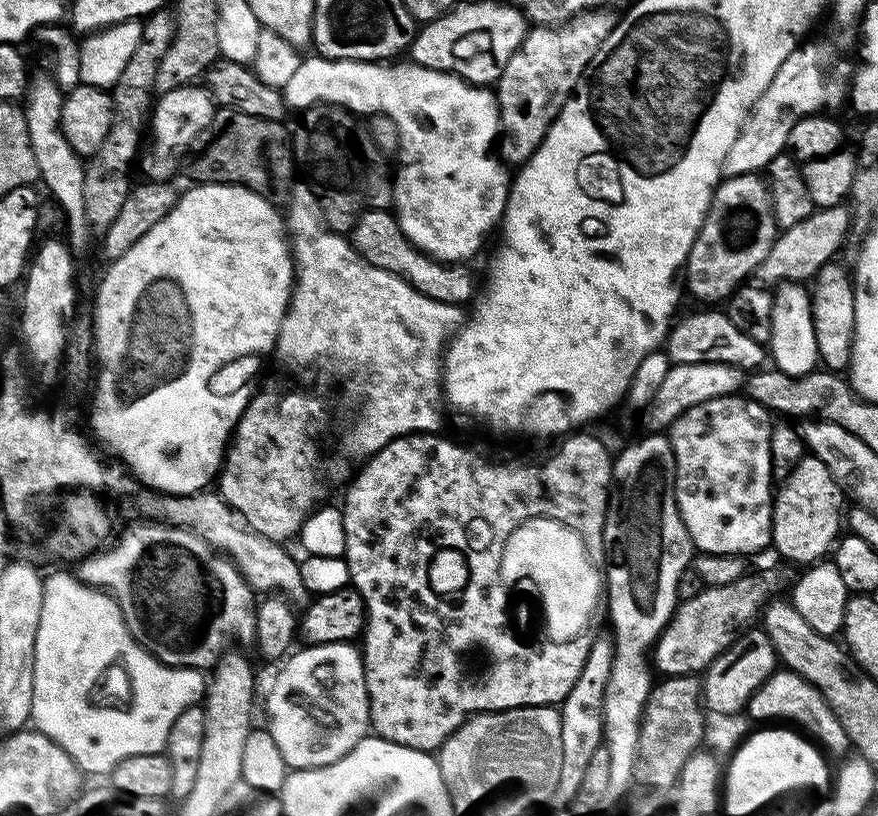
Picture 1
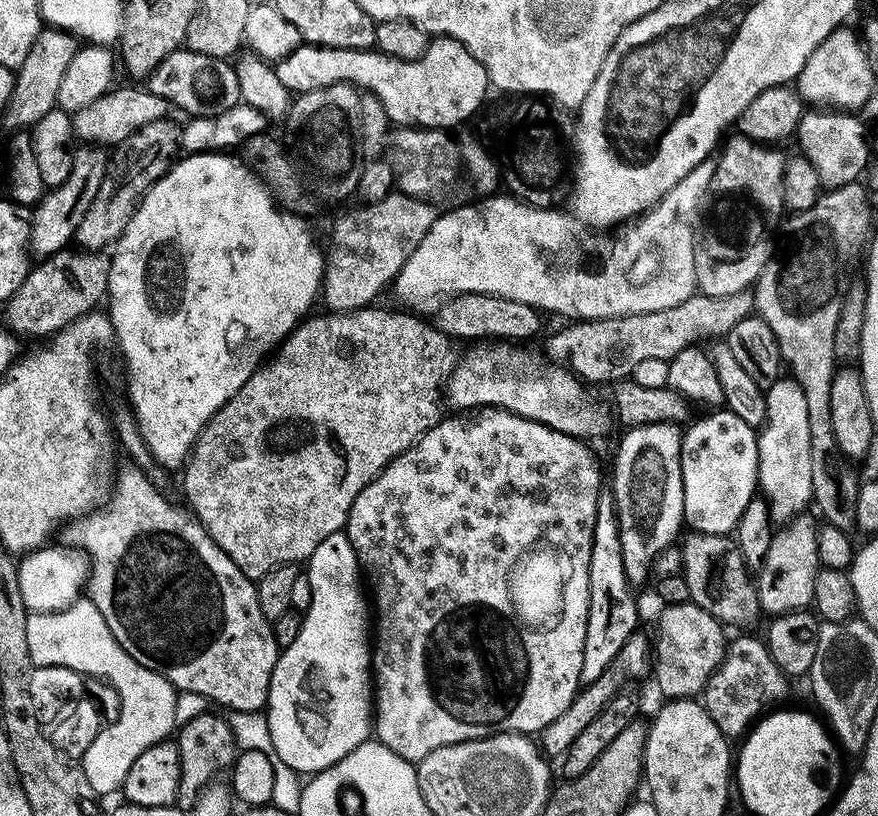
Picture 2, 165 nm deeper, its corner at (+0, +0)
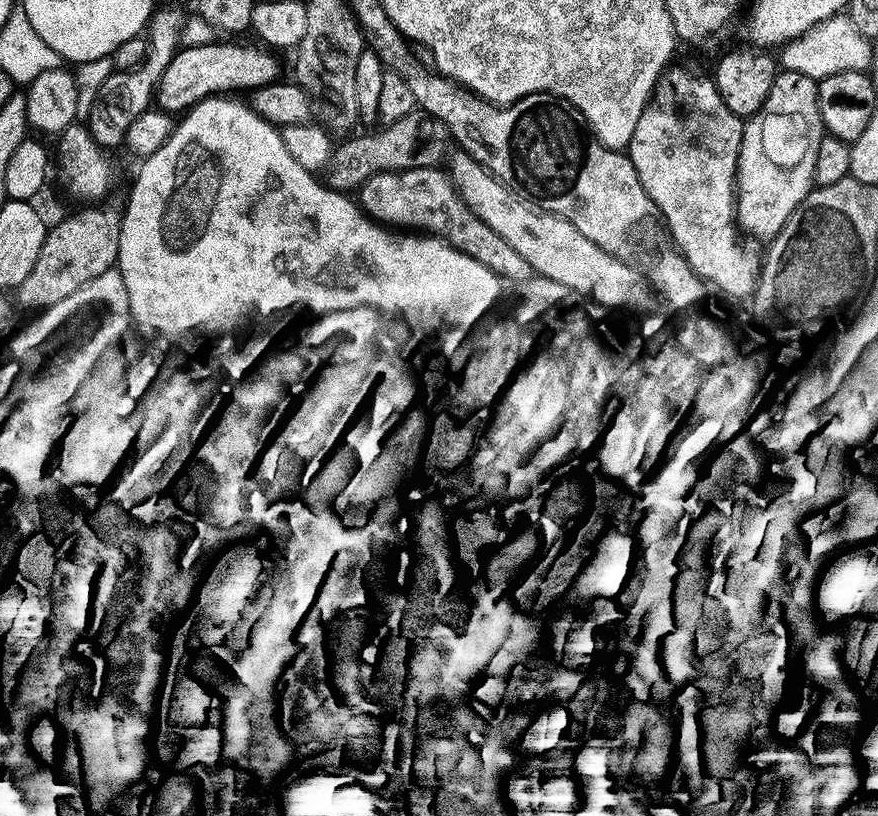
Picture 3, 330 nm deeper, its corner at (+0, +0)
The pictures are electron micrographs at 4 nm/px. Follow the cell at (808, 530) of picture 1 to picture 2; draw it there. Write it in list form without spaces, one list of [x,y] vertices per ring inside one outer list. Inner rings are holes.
[[[792,522],[780,533],[771,537],[769,550],[764,562],[758,568],[759,578],[755,581],[757,598],[760,607],[769,617],[775,618],[785,612],[798,612],[807,609],[815,598],[816,573],[821,570],[818,558],[817,529],[808,524]],[[789,527],[789,528],[788,528]]]

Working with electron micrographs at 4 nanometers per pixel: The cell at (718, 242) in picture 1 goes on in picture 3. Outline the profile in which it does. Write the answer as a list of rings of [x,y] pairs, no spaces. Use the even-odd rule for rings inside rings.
[[[787,70],[777,71],[774,78],[774,86],[770,86],[770,92],[766,94],[766,102],[750,117],[744,120],[744,133],[742,134],[742,146],[738,154],[738,166],[736,167],[736,222],[741,233],[749,232],[752,236],[768,242],[780,231],[780,227],[788,221],[788,215],[808,197],[808,193],[814,187],[812,175],[814,174],[814,162],[818,162],[818,142],[826,135],[822,114],[818,110],[817,81],[811,80],[806,74],[798,74]]]

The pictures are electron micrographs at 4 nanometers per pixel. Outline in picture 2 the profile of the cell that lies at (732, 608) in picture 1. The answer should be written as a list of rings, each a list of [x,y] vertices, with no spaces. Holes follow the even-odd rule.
[[[635,631],[625,645],[618,650],[617,656],[602,676],[592,684],[583,685],[570,702],[570,706],[566,706],[566,710],[562,710],[562,714],[558,714],[558,718],[554,718],[550,726],[546,726],[539,732],[539,749],[549,761],[559,761],[568,753],[574,738],[578,738],[578,734],[582,734],[582,730],[586,730],[586,726],[590,726],[590,722],[602,712],[604,705],[609,704],[616,697],[617,692],[625,687],[624,680],[636,680],[647,672],[649,675],[650,665],[654,660],[654,644],[651,639],[648,641],[642,632]]]

